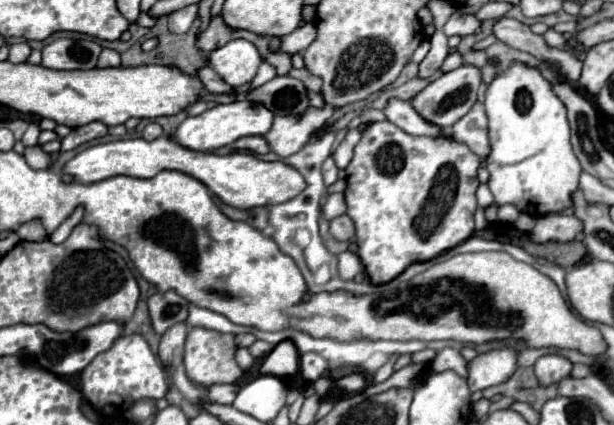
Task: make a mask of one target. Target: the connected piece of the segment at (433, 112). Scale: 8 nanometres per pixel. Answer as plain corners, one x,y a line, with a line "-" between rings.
463,64
461,68
447,72
443,76
439,76
437,80
433,80
431,84
427,84
413,100
415,110
429,122
435,122
439,126
443,126
445,130
449,126
453,126
453,122
457,122
459,118
463,118
477,102
477,88
481,86
483,74
479,66
473,64

